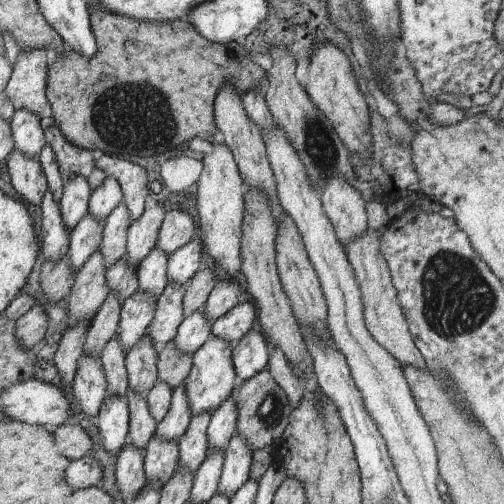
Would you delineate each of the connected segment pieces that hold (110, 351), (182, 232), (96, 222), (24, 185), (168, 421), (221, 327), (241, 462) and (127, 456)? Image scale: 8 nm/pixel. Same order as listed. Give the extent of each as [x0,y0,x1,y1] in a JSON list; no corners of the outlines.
[[100,334,128,397],[155,208,196,257],[68,213,105,272],[6,149,47,206],[156,384,192,442],[212,302,257,346],[217,432,254,499],[115,442,146,503]]

